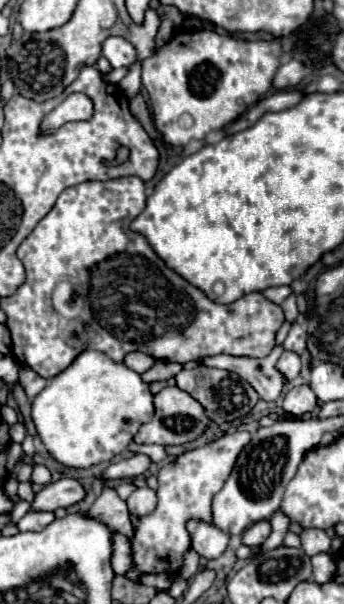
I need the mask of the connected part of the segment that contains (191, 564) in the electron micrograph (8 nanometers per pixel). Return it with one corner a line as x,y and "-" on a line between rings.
189,550
189,554
185,554
185,570
181,570
183,578
193,578
197,574
197,566
199,566
199,556
195,550

